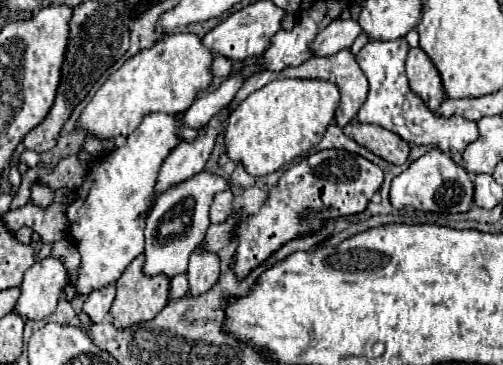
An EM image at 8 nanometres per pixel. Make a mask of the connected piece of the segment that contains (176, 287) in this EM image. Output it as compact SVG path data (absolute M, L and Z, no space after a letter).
M178 274L176 278L172 278L170 280L170 300L180 300L180 298L184 298L184 294L186 294L186 290L188 290L188 278L186 278L186 274Z

